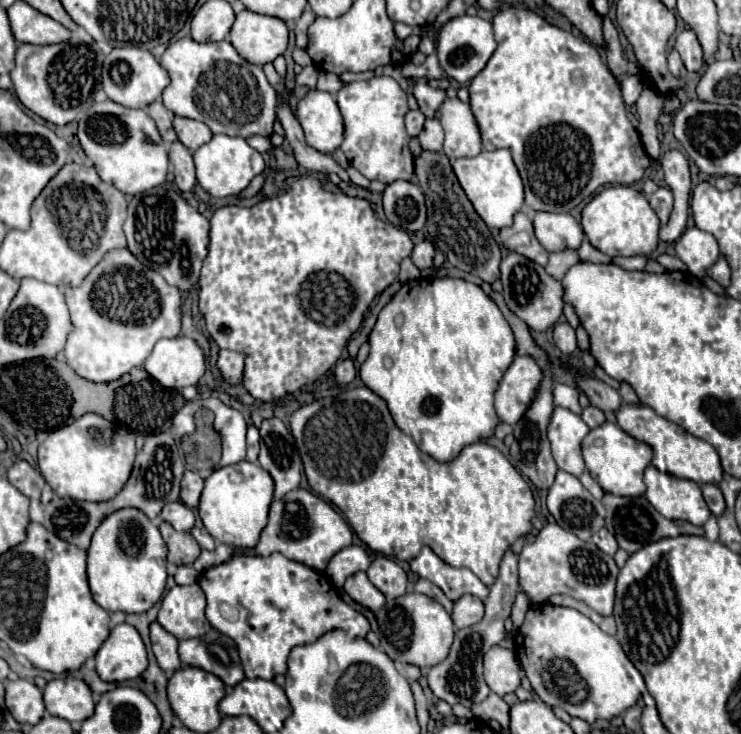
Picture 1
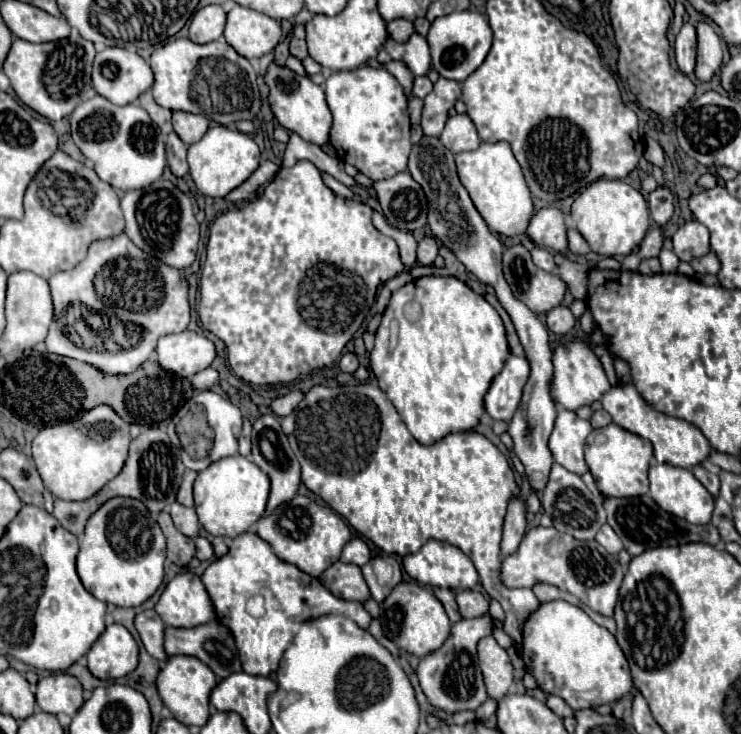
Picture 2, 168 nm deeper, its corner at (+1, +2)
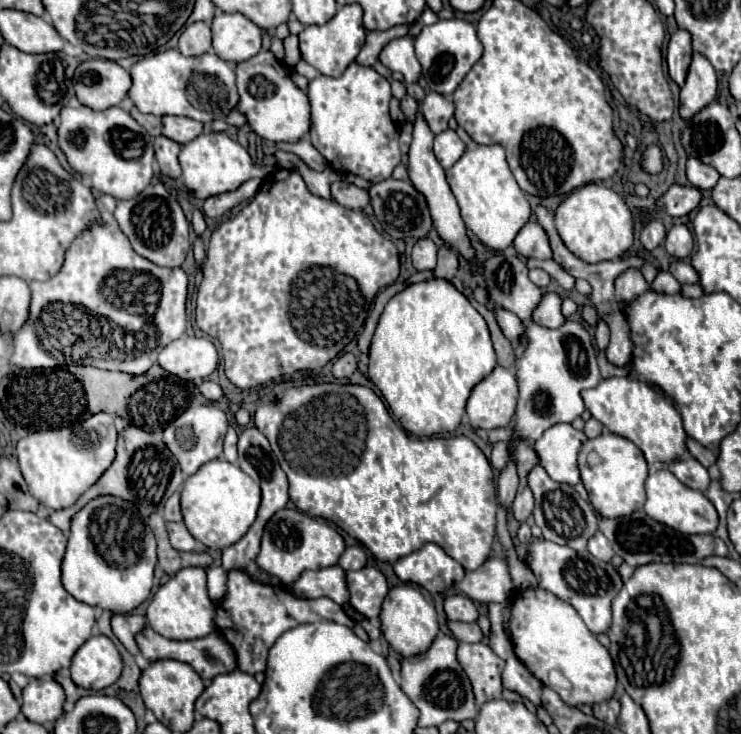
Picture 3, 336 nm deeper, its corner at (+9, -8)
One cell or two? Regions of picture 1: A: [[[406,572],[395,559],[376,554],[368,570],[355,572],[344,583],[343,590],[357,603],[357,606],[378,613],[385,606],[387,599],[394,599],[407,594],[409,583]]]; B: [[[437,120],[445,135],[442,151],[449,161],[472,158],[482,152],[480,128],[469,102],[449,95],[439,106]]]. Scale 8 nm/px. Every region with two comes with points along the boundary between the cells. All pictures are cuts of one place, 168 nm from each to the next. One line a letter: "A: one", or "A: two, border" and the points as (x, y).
A: two, border (365, 571), (369, 581), (386, 599)
B: one

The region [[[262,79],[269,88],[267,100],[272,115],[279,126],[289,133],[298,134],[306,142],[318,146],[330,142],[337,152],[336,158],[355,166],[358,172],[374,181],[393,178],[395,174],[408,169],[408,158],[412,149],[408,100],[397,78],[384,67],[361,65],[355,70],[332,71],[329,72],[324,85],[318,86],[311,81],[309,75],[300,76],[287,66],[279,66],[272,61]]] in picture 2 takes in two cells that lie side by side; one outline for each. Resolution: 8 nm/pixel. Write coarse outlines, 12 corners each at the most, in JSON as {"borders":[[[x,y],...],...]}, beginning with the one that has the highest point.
{"borders":[[[275,61],[262,79],[279,126],[318,146],[332,114],[324,87]],[[384,67],[329,72],[329,140],[371,180],[408,169],[408,100]]]}

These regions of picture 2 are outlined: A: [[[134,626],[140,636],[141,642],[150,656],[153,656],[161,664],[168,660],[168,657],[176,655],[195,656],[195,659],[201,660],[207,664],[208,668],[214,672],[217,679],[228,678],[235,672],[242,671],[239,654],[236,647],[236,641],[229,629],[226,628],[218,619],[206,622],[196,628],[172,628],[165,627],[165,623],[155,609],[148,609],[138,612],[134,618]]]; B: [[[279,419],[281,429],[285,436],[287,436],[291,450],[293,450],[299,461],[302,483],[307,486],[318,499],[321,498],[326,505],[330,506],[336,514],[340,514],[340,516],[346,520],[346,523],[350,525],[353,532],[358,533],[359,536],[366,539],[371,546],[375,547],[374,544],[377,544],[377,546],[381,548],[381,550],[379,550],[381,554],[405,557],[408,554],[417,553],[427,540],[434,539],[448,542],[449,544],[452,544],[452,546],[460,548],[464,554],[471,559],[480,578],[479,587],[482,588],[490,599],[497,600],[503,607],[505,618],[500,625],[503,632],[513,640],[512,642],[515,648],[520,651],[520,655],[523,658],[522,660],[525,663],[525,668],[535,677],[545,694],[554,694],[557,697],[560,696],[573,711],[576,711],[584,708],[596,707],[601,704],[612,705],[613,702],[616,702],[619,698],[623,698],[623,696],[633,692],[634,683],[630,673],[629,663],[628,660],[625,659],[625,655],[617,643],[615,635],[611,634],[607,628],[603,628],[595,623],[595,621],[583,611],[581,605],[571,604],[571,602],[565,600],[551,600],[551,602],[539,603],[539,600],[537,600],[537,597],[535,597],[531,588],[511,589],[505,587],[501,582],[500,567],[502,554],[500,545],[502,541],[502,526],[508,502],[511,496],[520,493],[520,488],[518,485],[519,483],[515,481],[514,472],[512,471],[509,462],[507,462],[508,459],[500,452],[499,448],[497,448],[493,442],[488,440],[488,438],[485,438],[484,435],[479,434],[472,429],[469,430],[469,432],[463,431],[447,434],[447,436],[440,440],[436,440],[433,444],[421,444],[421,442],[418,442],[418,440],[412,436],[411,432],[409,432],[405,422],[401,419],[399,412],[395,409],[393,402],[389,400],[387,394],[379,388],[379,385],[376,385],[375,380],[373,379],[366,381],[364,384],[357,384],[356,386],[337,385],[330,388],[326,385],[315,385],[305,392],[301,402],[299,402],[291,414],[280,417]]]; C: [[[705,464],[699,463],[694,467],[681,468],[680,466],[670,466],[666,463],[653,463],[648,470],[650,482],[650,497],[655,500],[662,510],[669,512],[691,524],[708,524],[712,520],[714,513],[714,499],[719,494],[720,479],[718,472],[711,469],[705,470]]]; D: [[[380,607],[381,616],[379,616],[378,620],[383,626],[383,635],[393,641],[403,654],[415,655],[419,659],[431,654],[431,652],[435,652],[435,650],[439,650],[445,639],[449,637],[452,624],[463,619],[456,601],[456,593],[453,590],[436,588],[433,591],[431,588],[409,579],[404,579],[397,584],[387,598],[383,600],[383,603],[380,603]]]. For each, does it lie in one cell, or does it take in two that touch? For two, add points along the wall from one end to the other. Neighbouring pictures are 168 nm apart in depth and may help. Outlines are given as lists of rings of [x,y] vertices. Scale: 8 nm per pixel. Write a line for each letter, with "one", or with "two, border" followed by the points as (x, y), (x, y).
A: two, border (165, 627), (162, 648), (167, 657)
B: two, border (540, 603), (524, 622), (521, 631), (521, 651)
C: two, border (690, 469), (692, 474), (715, 497)
D: two, border (434, 591), (433, 594), (442, 604), (448, 619), (452, 623)

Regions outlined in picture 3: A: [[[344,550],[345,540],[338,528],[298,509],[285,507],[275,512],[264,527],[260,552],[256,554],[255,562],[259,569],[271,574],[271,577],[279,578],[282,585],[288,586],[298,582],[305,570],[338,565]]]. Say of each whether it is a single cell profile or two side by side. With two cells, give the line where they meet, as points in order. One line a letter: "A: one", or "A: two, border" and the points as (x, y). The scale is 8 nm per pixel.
A: one

